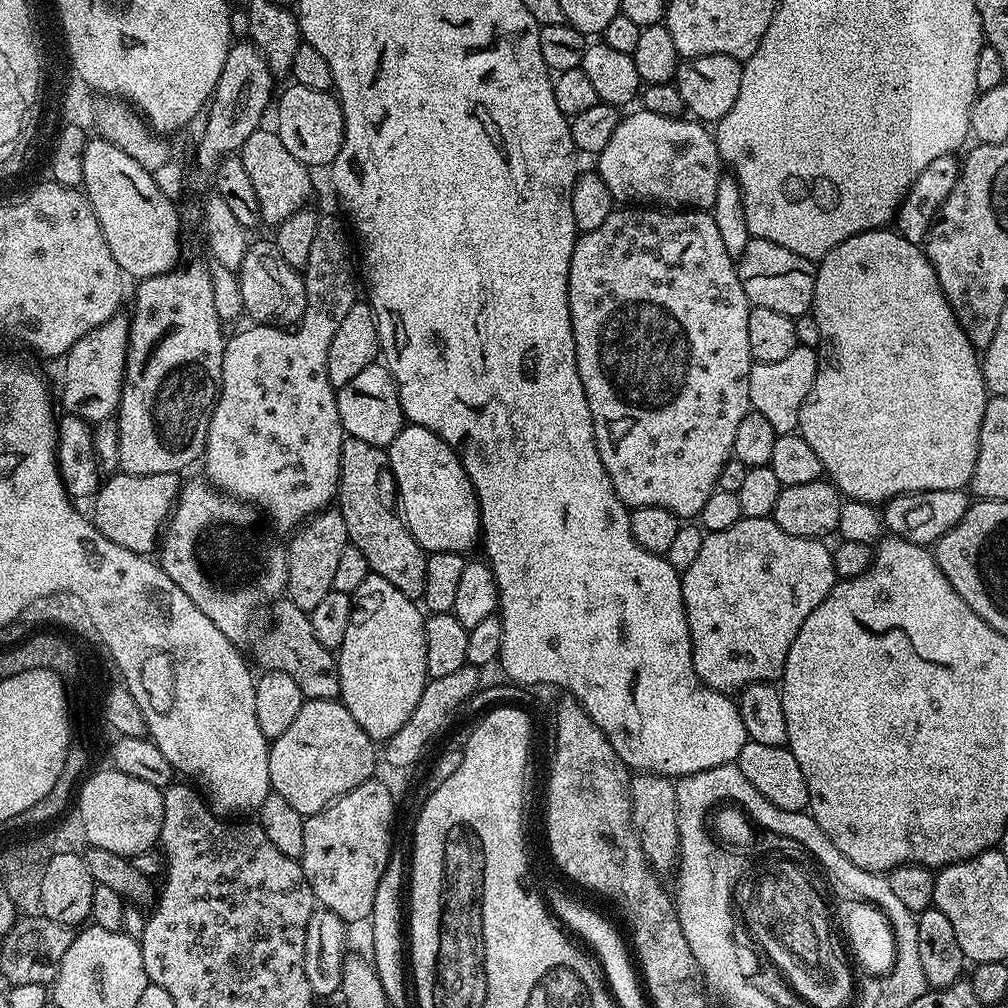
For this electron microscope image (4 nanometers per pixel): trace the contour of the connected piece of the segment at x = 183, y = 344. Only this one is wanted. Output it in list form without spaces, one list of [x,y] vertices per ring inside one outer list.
[[[184,268],[163,272],[157,276],[145,276],[136,288],[136,297],[132,300],[132,312],[128,321],[128,353],[125,358],[124,385],[121,388],[120,407],[116,421],[118,422],[118,468],[130,474],[166,474],[183,473],[187,464],[201,459],[204,454],[204,443],[210,426],[212,411],[216,398],[220,395],[220,379],[222,378],[222,358],[226,343],[226,332],[220,329],[220,316],[216,313],[216,292],[212,289],[212,276],[204,268]]]

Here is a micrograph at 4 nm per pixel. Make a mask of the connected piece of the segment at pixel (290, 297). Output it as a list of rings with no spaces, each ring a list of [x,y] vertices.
[[[271,239],[249,243],[240,267],[235,269],[236,288],[240,291],[240,304],[248,311],[249,321],[260,326],[292,326],[304,317],[308,291],[304,277],[282,258],[278,246]]]

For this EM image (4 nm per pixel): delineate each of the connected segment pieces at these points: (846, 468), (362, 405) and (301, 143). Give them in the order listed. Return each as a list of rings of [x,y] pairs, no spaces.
[[[887,227],[875,228],[846,238],[846,242],[834,246],[834,250],[826,253],[816,264],[810,315],[814,322],[818,322],[820,347],[816,357],[814,386],[798,414],[798,434],[814,449],[814,454],[818,454],[818,462],[822,462],[827,479],[835,484],[841,497],[880,506],[907,492],[967,489],[972,483],[974,466],[978,462],[982,414],[986,414],[990,393],[984,387],[984,370],[978,349],[970,342],[970,338],[966,338],[950,302],[946,302],[946,294],[942,294],[938,274],[934,274],[934,266],[928,261],[927,251],[921,245],[902,238],[899,232]]]
[[[380,362],[366,366],[366,370],[358,370],[358,374],[354,374],[354,378],[346,382],[346,386],[336,389],[336,401],[338,418],[345,433],[354,438],[362,438],[362,442],[370,442],[382,449],[387,449],[388,444],[394,442],[406,423],[396,389],[396,379]]]
[[[292,82],[284,93],[279,93],[278,99],[274,104],[274,112],[276,108],[276,124],[274,131],[278,134],[278,138],[282,138],[282,146],[286,146],[286,150],[290,150],[290,154],[294,154],[294,158],[298,158],[298,162],[308,165],[309,169],[317,170],[323,166],[330,166],[334,162],[334,158],[338,158],[338,150],[342,146],[342,138],[344,137],[344,115],[340,109],[340,101],[332,92],[323,92],[322,90],[310,90],[306,86]]]

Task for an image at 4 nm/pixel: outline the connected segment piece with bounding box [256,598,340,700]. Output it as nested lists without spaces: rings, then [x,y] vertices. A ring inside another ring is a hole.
[[[281,598],[271,605],[272,625],[268,628],[268,636],[260,636],[256,640],[256,660],[261,669],[270,672],[290,674],[294,682],[298,682],[298,690],[309,700],[335,700],[340,695],[340,679],[336,669],[336,656],[333,649],[322,646],[314,635],[314,626],[310,626],[310,615],[294,602]]]

